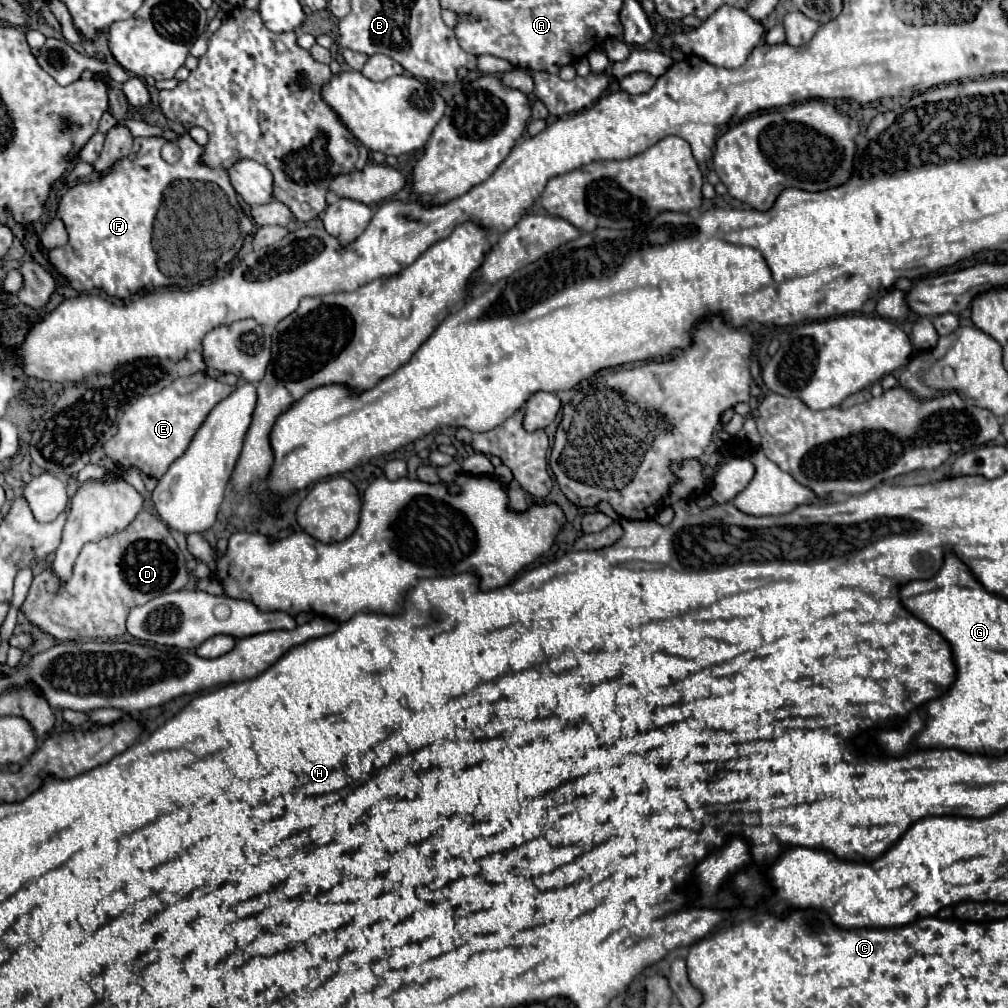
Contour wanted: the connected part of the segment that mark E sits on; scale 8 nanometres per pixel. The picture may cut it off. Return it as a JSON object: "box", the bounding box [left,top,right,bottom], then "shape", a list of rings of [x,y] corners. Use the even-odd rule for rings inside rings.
{"box":[104,372,232,490],"shape":[[[198,372],[188,378],[178,378],[162,392],[140,396],[126,410],[118,422],[118,432],[104,444],[104,452],[110,460],[128,464],[128,468],[138,470],[148,490],[164,476],[168,466],[184,454],[192,436],[208,416],[208,412],[232,392],[232,386],[208,378],[204,372]]]}

